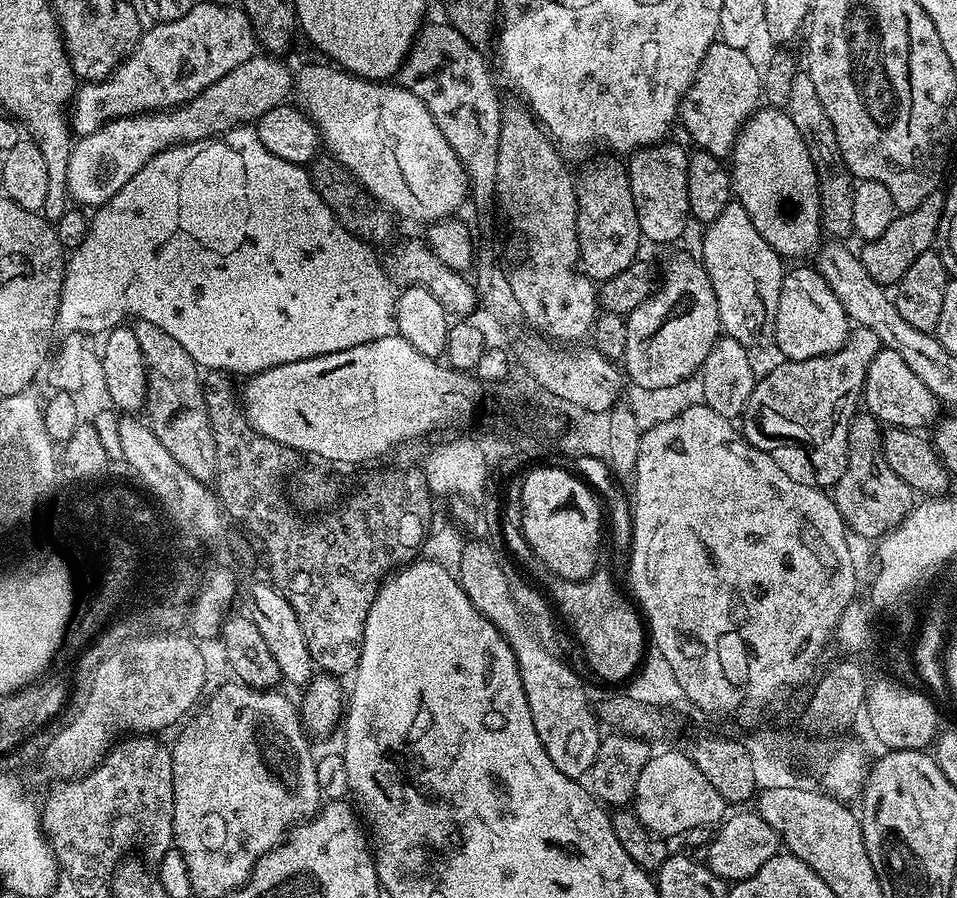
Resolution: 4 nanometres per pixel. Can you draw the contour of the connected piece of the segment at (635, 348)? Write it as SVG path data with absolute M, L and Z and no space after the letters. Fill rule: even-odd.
M676 256L662 268L662 279L656 291L646 298L646 302L642 302L642 306L629 312L626 317L626 350L622 371L631 383L650 390L672 386L699 373L721 335L718 298L714 298L714 286L703 263L696 258L691 260L688 256Z

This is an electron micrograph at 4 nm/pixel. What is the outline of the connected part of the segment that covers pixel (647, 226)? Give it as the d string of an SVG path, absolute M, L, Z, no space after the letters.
M661 142L638 148L627 157L630 194L634 198L634 210L638 214L641 237L652 244L672 244L690 224L686 170L689 153L676 144Z

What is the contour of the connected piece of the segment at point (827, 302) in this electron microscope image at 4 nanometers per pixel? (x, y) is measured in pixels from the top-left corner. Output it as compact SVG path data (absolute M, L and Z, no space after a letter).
M796 266L793 272L792 269L785 271L782 294L778 294L778 314L774 322L774 334L776 335L774 348L775 351L781 352L781 357L784 360L805 360L806 358L818 358L826 354L834 354L848 341L850 335L848 315L842 302L838 302L834 290L830 290L830 286L822 278L822 274L816 271L815 267L800 267L804 266Z

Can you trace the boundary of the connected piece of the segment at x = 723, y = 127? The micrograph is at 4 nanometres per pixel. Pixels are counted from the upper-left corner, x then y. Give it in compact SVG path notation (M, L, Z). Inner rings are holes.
M717 42L706 54L706 58L700 63L700 70L696 73L696 79L692 87L684 93L684 99L680 102L679 123L684 123L690 139L696 143L695 147L702 152L709 152L721 158L728 158L736 145L736 140L741 134L741 129L749 122L753 113L762 104L761 69L740 48L735 48L732 42Z

